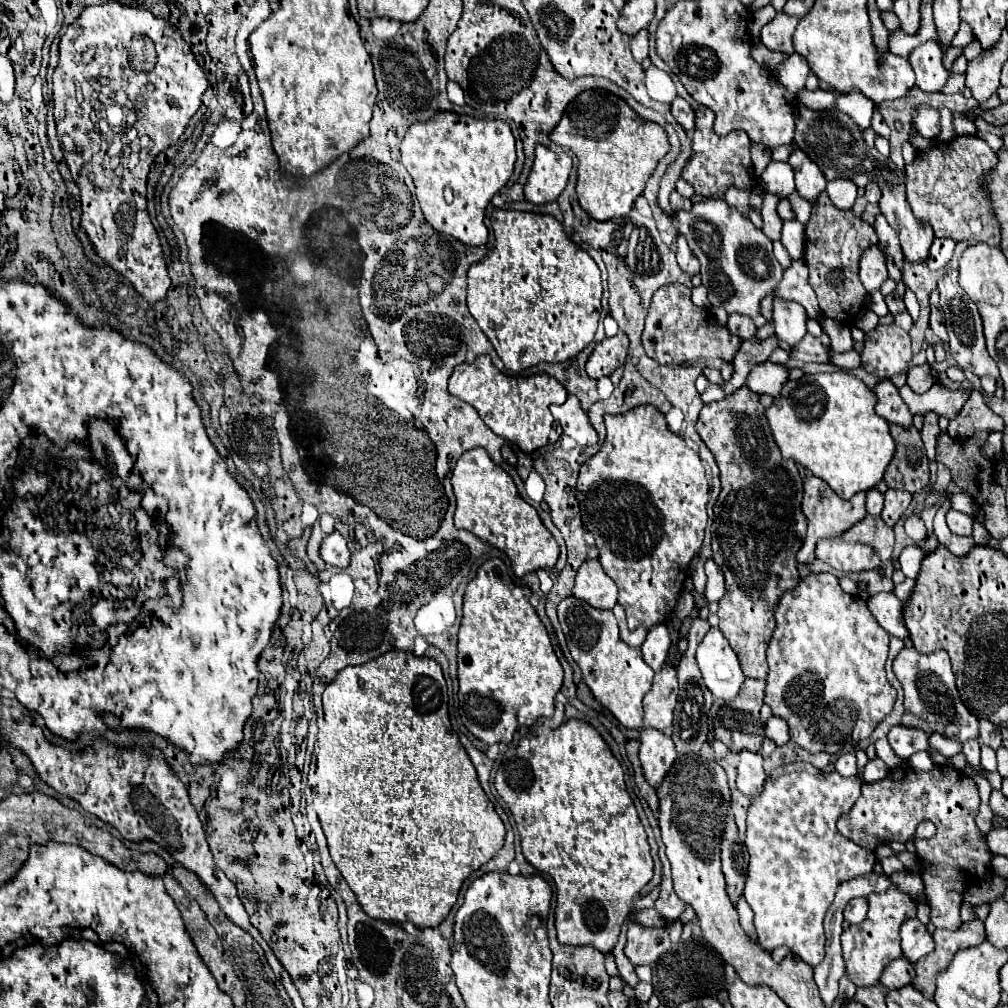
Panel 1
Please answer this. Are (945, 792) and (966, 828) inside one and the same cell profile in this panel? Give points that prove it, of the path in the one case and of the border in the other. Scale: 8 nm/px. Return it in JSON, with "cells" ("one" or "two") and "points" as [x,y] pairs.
{"cells":"one","points":[[942,812],[948,819]]}

